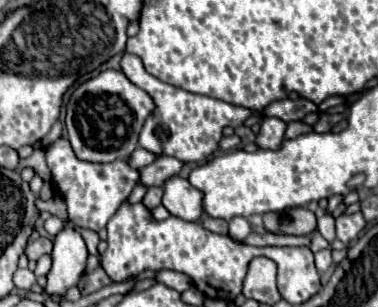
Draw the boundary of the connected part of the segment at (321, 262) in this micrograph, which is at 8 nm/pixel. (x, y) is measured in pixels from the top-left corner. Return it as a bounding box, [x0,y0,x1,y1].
[314,249,332,273]

